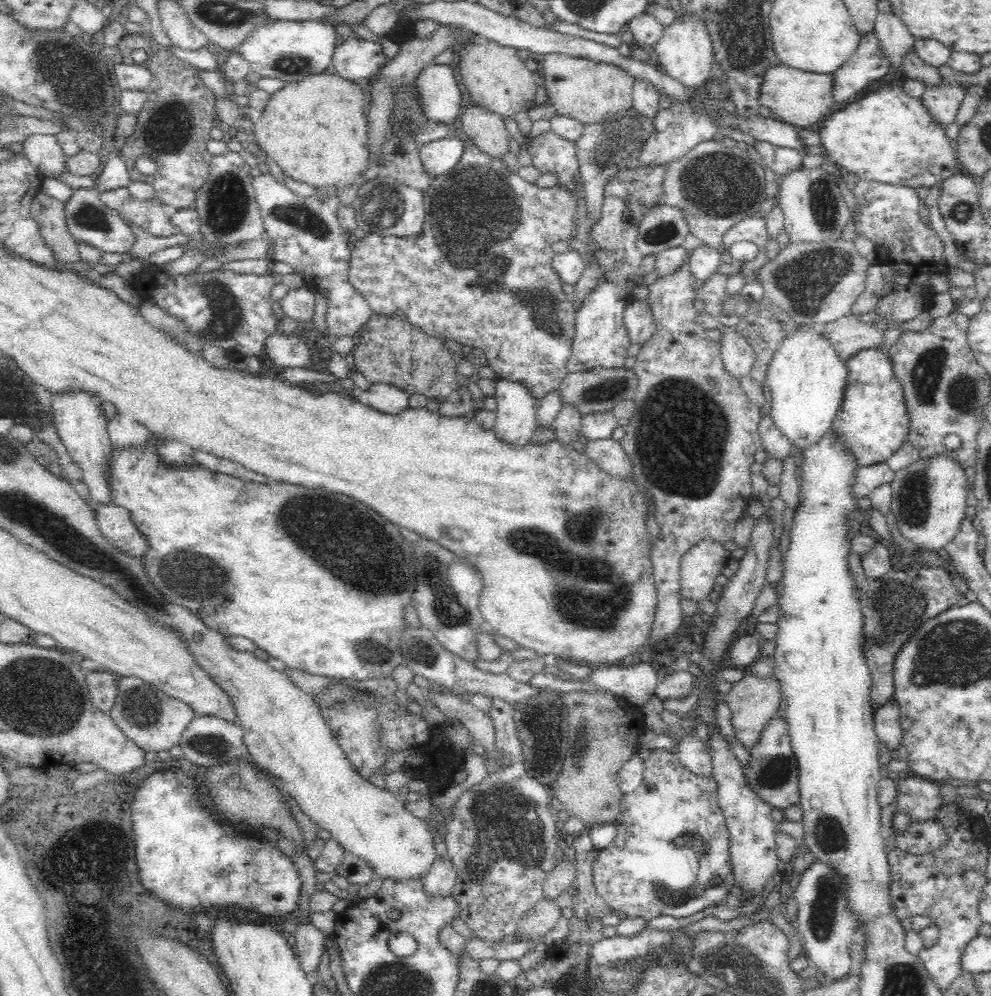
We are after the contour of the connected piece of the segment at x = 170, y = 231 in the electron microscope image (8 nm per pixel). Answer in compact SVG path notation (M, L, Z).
M118 188L100 193L98 199L127 225L142 228L148 234L164 238L177 233L169 221L171 211L160 204L156 197L141 201L131 196L128 188Z

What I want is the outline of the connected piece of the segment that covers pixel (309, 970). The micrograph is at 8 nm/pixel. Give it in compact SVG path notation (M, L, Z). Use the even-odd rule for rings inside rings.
M299 924L296 933L296 956L304 974L312 979L318 970L322 953L326 952L327 937L312 924Z

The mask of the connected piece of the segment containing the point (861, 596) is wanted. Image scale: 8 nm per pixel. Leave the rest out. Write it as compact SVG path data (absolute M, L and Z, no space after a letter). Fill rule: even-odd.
M850 548L845 554L845 566L849 578L853 584L853 598L858 602L858 611L862 613L862 659L865 666L870 671L870 679L872 686L870 688L869 704L872 710L878 710L890 702L895 702L895 661L903 652L905 645L913 638L913 635L919 630L921 625L927 621L934 619L936 616L942 615L948 609L954 607L962 594L952 585L952 576L946 569L936 568L909 568L908 570L894 571L891 569L882 576L868 576L862 567L861 556L858 551Z

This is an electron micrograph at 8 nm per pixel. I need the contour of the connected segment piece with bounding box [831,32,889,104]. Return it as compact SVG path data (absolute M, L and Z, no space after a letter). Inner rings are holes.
M875 33L861 37L856 52L848 62L831 73L831 99L833 104L842 104L858 96L866 86L885 76L888 61L883 58Z

